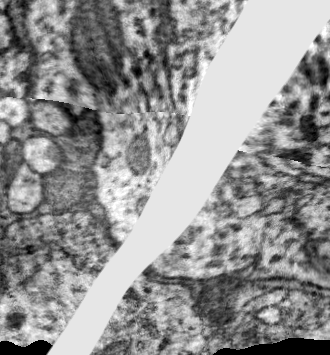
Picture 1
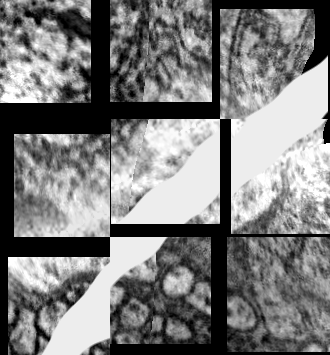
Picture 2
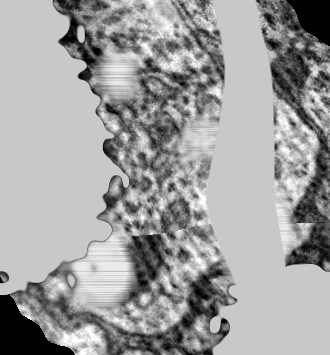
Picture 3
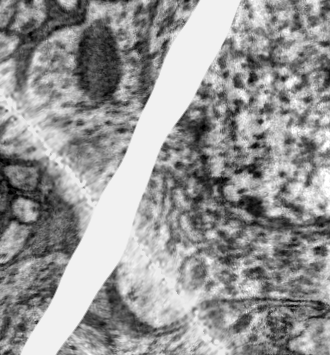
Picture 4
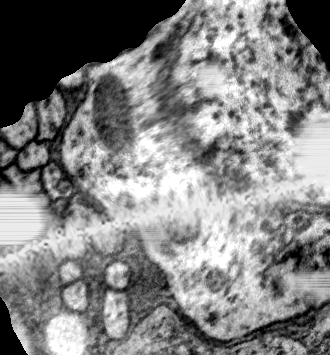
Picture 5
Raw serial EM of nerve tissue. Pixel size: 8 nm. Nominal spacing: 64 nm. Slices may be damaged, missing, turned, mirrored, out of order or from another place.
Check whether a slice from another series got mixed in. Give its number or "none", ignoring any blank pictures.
none

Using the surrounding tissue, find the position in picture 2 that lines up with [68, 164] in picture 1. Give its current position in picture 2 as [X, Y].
[184, 257]

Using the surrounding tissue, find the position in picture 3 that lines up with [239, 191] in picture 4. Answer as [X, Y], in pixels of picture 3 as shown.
[115, 119]

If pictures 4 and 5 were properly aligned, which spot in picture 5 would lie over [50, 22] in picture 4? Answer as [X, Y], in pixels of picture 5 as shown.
[66, 118]

